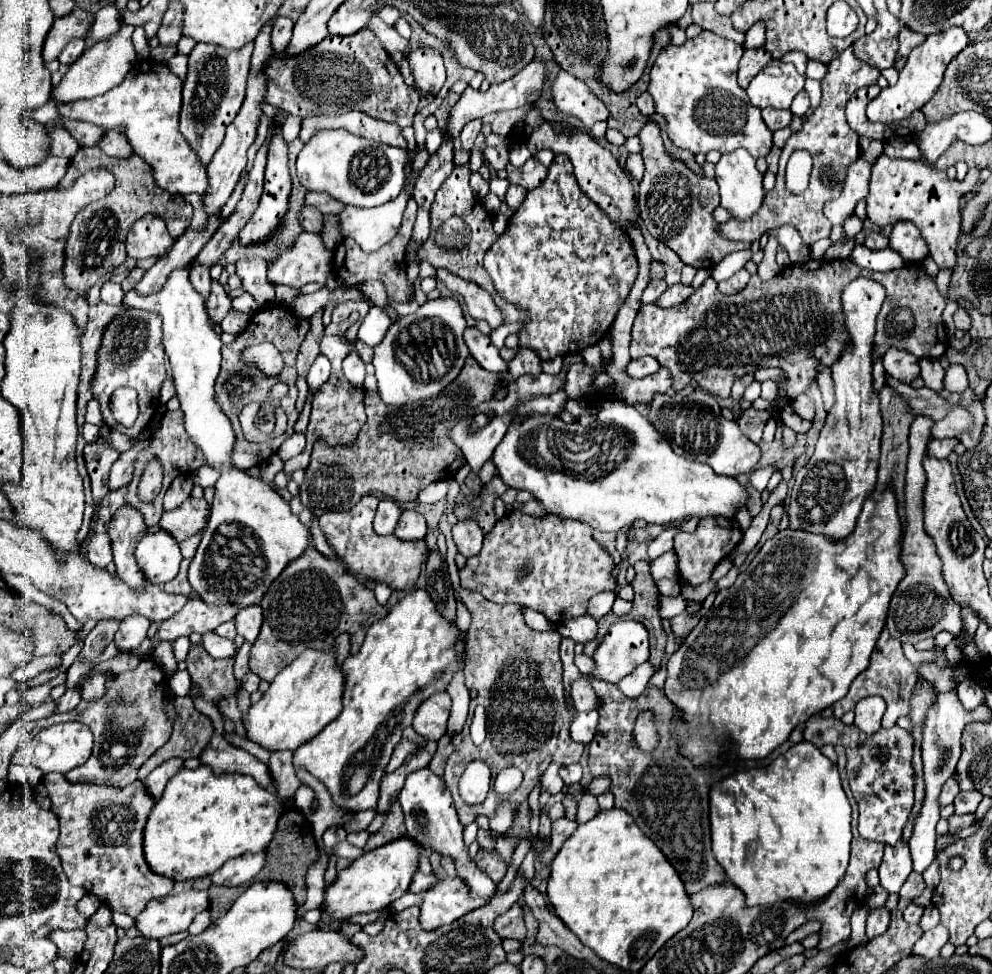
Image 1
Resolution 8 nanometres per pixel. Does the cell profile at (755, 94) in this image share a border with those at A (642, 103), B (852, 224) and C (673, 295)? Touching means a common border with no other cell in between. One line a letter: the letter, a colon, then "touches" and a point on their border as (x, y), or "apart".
A: apart
B: apart
C: apart

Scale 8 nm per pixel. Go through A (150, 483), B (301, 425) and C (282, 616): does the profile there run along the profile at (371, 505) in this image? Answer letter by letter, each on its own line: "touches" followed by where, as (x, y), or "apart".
A: apart
B: apart
C: touches (351, 573)

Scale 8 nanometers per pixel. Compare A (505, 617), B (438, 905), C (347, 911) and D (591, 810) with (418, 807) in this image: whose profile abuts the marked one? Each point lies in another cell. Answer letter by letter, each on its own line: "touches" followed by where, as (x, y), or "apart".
A: touches (453, 801)
B: touches (470, 889)
C: touches (415, 840)
D: apart

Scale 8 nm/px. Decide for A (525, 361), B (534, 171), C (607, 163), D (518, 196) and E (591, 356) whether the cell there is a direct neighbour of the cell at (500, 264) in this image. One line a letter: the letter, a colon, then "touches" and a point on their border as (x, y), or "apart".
A: touches (532, 349)
B: touches (541, 181)
C: touches (588, 195)
D: touches (522, 202)
E: touches (588, 346)

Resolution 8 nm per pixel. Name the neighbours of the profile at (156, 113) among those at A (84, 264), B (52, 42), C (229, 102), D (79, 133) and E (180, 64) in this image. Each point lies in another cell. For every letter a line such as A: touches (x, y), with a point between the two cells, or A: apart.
A: touches (154, 176)
B: apart
C: touches (182, 133)
D: touches (85, 121)
E: touches (172, 71)

